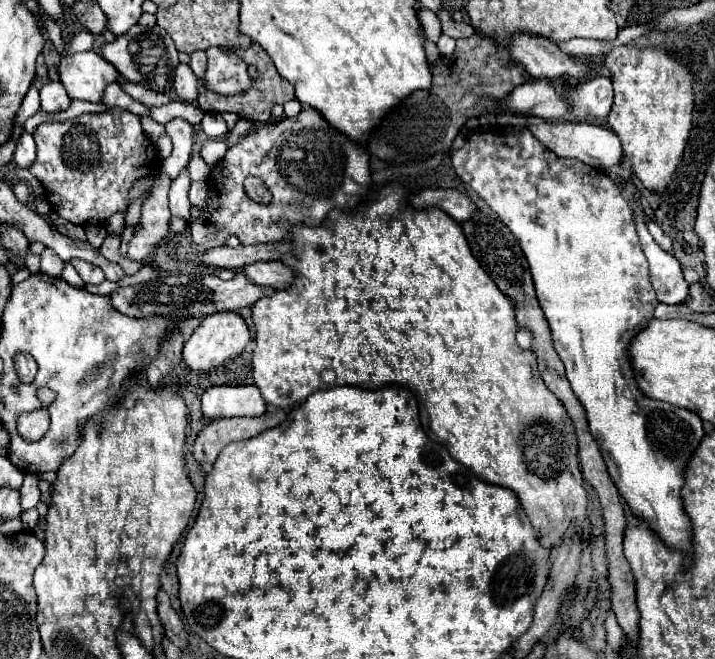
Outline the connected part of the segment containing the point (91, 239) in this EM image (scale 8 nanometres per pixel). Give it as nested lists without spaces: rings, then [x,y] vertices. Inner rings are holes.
[[[85,225],[85,234],[88,243],[92,245],[92,247],[99,249],[107,235],[106,227],[99,225]]]

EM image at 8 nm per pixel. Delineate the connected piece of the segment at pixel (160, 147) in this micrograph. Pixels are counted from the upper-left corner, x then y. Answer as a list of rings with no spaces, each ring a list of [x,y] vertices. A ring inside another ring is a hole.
[[[167,134],[162,135],[156,142],[155,147],[158,151],[160,159],[165,159],[170,156],[172,152],[172,142]]]

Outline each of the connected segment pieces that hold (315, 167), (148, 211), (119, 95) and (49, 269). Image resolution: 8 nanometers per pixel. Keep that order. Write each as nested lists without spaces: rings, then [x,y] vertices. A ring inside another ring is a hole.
[[[304,107],[300,115],[296,117],[286,117],[280,123],[266,123],[260,129],[244,135],[238,143],[234,143],[222,163],[218,163],[210,177],[208,177],[208,211],[204,215],[196,213],[192,209],[192,239],[194,243],[212,249],[216,245],[224,245],[224,239],[228,235],[236,235],[244,245],[260,245],[260,243],[274,243],[280,241],[286,235],[286,229],[294,223],[306,223],[306,225],[318,225],[332,207],[338,209],[352,209],[356,207],[364,193],[366,187],[370,185],[370,169],[368,169],[368,153],[366,149],[348,139],[344,133],[334,129],[314,107]],[[246,177],[258,177],[264,187],[272,193],[272,203],[256,207],[254,199],[248,199],[244,181]],[[204,223],[218,229],[222,235],[206,235],[204,233]]]
[[[156,175],[156,183],[142,203],[140,223],[134,227],[134,235],[128,243],[128,259],[146,259],[154,251],[154,247],[168,235],[168,181],[160,181],[160,177],[168,175]]]
[[[110,83],[110,85],[104,89],[104,97],[102,97],[100,103],[106,105],[106,107],[126,109],[126,111],[130,111],[130,113],[134,113],[134,115],[148,115],[148,109],[146,109],[142,103],[134,101],[130,95],[126,95],[126,93],[120,89],[118,83]]]
[[[44,249],[42,251],[42,255],[40,255],[40,259],[42,259],[42,273],[46,273],[46,275],[52,275],[52,277],[60,277],[60,273],[62,273],[62,269],[64,269],[64,261],[60,261],[60,257],[52,251],[52,249]]]

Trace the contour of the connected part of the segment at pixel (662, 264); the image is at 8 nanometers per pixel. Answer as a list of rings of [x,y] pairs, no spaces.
[[[634,201],[634,213],[636,213],[636,229],[640,235],[640,245],[650,263],[652,287],[658,295],[658,301],[668,305],[684,303],[688,297],[688,283],[684,281],[678,259],[666,253],[660,245],[656,245],[656,241],[652,241],[646,223],[642,219],[642,205],[636,201]]]

